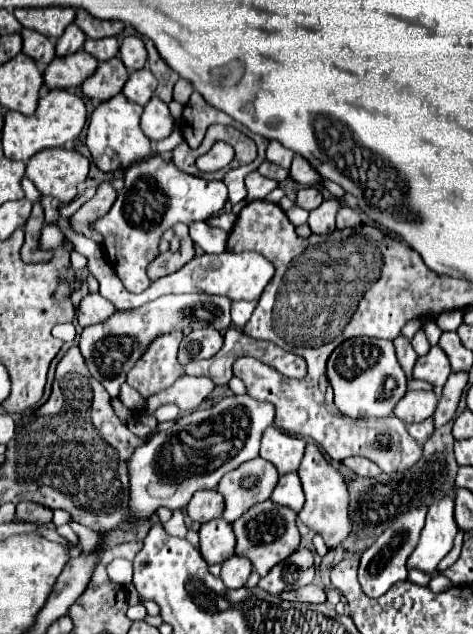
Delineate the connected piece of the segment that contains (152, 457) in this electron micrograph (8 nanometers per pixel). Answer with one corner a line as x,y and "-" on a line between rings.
231,395
213,405
211,409
197,409
181,419
175,421
175,425
167,431
159,431
151,435
149,441
139,445
133,451
133,457
129,459
129,523
131,525
145,525
151,521
151,517
157,513
159,507
167,509
183,509
187,507
189,499
199,489
215,489
221,477
233,469
237,469
241,463
255,459
259,455
259,441
263,431
273,425
273,405
261,403
251,399
249,395

